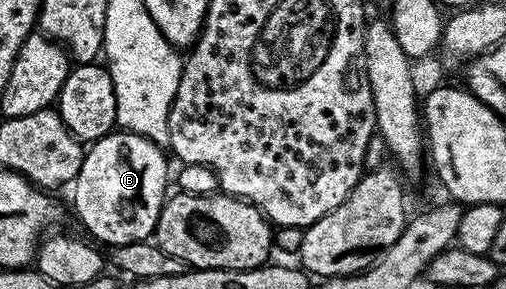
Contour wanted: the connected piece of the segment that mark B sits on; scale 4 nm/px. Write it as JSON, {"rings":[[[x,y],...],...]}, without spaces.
{"rings":[[[115,129],[104,138],[95,139],[89,144],[82,157],[80,173],[72,184],[74,211],[78,214],[79,221],[95,235],[93,238],[99,244],[110,243],[111,248],[127,247],[130,243],[141,239],[149,240],[153,236],[162,205],[168,198],[165,154],[167,155],[167,152],[152,140],[127,129]]]}

